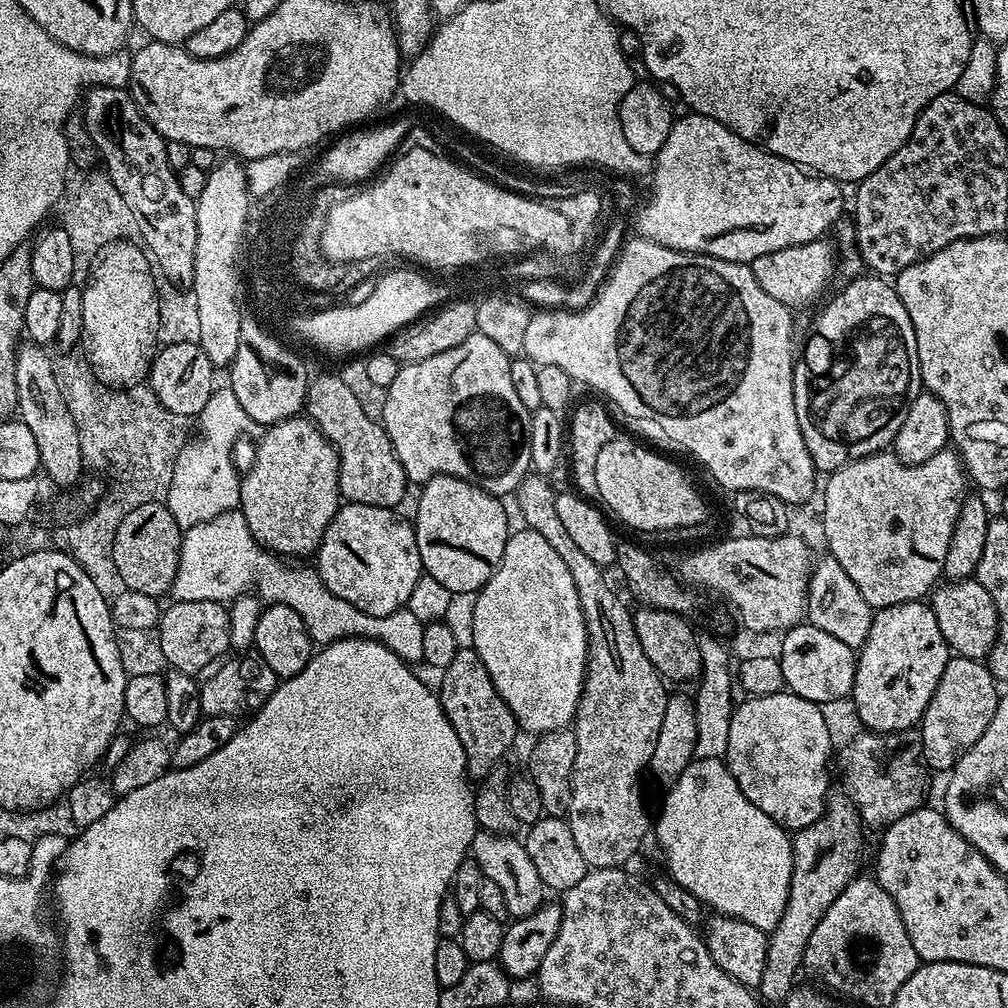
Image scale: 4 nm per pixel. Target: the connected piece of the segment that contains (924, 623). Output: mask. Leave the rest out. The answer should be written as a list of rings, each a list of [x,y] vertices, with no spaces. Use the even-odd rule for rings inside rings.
[[[911,600],[905,604],[895,604],[889,608],[879,609],[873,615],[870,634],[866,638],[866,642],[858,649],[858,655],[856,657],[856,673],[854,674],[854,686],[852,687],[850,704],[856,707],[856,716],[864,723],[861,725],[869,732],[907,732],[915,729],[919,725],[921,718],[924,717],[926,706],[938,686],[938,678],[942,678],[942,670],[946,670],[949,659],[950,649],[948,643],[946,642],[946,638],[942,638],[942,630],[938,630],[938,618],[934,618],[932,609],[927,603]]]

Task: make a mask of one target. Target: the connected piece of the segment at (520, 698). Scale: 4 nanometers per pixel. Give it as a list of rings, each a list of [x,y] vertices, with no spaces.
[[[524,529],[509,535],[496,572],[476,593],[471,647],[476,649],[478,658],[482,658],[502,702],[516,715],[523,731],[525,728],[535,734],[556,732],[575,721],[588,669],[588,631],[578,602],[578,590],[574,590],[574,578],[570,578],[566,562],[558,558],[554,546],[550,546],[542,534]]]

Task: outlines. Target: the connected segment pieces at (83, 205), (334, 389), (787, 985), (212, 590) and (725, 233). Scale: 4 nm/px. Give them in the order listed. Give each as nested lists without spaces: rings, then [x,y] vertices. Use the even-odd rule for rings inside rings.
[[[78,172],[69,175],[65,181],[65,191],[61,196],[60,211],[62,210],[61,225],[67,230],[74,253],[73,287],[83,287],[88,281],[89,271],[96,257],[105,246],[118,240],[133,241],[138,235],[138,222],[131,213],[130,206],[122,198],[117,188],[107,182],[105,177],[94,182],[94,188],[88,190],[90,184],[85,173]]]
[[[324,372],[309,379],[306,416],[320,433],[334,438],[336,451],[340,453],[340,495],[347,503],[390,509],[400,506],[396,504],[403,502],[410,489],[408,475],[402,470],[402,462],[398,462],[398,454],[394,454],[383,423],[375,424],[368,417],[363,402],[342,377]]]
[[[833,795],[824,814],[792,836],[790,894],[778,926],[769,935],[766,970],[762,970],[758,985],[758,996],[763,1003],[765,1000],[768,1004],[783,1006],[792,989],[797,987],[796,975],[802,972],[804,951],[810,942],[810,934],[814,934],[818,922],[826,910],[830,910],[838,894],[842,894],[842,890],[846,890],[846,886],[857,879],[860,855],[864,852],[864,832],[866,828],[860,812],[851,799],[847,795]]]
[[[237,510],[218,514],[218,518],[183,529],[178,570],[174,574],[170,596],[173,601],[224,604],[251,593],[252,584],[256,584],[254,592],[261,601],[285,604],[297,612],[298,618],[306,622],[313,645],[323,646],[335,640],[347,640],[350,636],[361,636],[364,640],[382,641],[409,666],[419,665],[423,661],[422,638],[426,624],[414,618],[408,607],[402,607],[394,614],[366,614],[366,610],[350,606],[346,598],[338,598],[338,594],[331,592],[315,567],[287,568],[284,564],[287,563],[257,544],[250,534],[250,526],[246,526],[243,512]]]
[[[691,111],[688,116],[682,116],[672,121],[672,129],[666,137],[666,142],[662,143],[662,148],[654,156],[654,167],[652,174],[652,197],[644,204],[644,209],[636,216],[636,228],[643,239],[650,242],[658,242],[667,248],[673,248],[679,252],[691,252],[693,255],[704,255],[718,257],[719,260],[732,261],[735,264],[749,265],[754,258],[762,257],[763,254],[774,253],[775,250],[789,248],[791,245],[809,244],[814,240],[821,239],[829,227],[829,230],[841,219],[839,218],[844,208],[844,196],[837,181],[822,176],[819,173],[809,172],[796,163],[790,162],[781,156],[774,155],[756,144],[734,134],[732,130],[724,126],[717,119],[708,115],[698,115]]]

